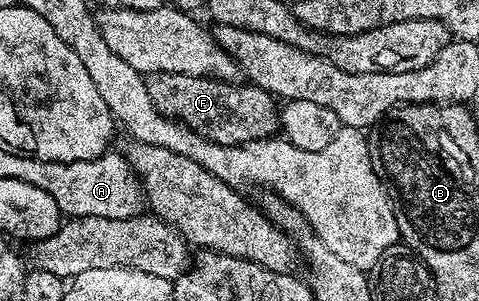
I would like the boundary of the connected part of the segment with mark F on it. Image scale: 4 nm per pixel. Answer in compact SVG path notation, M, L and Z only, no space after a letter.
M160 72L146 78L148 96L152 96L152 104L156 104L156 108L165 118L181 122L183 126L187 126L209 142L225 146L243 146L245 142L259 142L262 138L275 137L280 130L280 106L274 95L253 84L242 85L238 82L221 82L218 78L180 76L176 72Z

